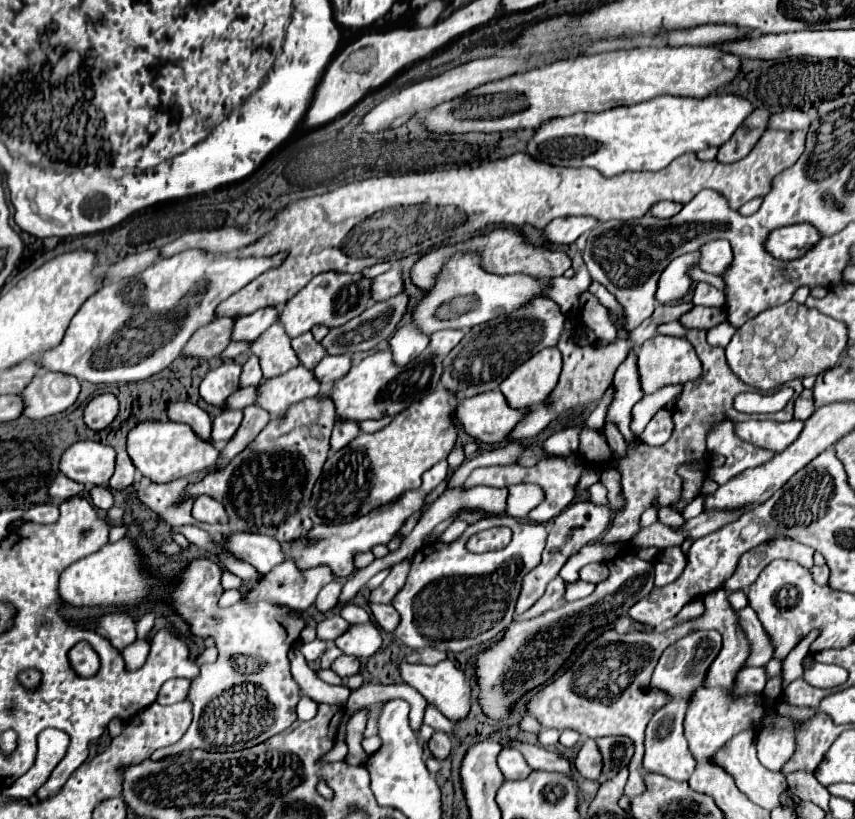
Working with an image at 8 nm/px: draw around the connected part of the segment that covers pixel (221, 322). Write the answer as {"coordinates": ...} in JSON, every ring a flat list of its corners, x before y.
{"coordinates":[[215,318,209,326,199,328,191,340,183,348,183,356,195,356,201,360,209,360,219,356,231,342,233,318]]}

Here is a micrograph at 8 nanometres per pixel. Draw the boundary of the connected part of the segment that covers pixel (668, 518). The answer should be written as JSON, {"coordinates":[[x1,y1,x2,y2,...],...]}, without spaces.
{"coordinates":[[659,506,659,522,669,526,669,528,679,528,679,526,685,524,685,518,679,512,675,512,673,508,669,508,669,506,667,508]]}

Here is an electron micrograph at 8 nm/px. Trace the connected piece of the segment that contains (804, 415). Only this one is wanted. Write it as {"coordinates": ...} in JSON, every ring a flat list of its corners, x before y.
{"coordinates":[[803,390,801,396,795,400,795,418,797,420,807,420,813,412,815,412,813,392,811,390]]}

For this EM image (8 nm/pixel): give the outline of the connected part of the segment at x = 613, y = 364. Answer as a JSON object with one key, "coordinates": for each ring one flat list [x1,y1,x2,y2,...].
{"coordinates":[[683,302,683,304,677,304,677,306,657,306,655,312,645,320,641,322,641,326,637,326,631,336,627,340,615,340,613,344,605,346,605,348,593,348,593,346,577,346,573,342,573,332,569,330,563,330,561,332,561,338,559,338,559,344,557,348,561,350,563,354,563,372,561,372,561,378,559,378,559,384,557,388,553,390,553,394,549,396,547,404,539,404,539,406,533,406,531,408,531,414,519,422,519,426,515,426,515,430,511,432,511,440,523,440,523,438,533,438,537,436,551,420,555,420,557,416,565,414,565,412,575,412,579,410,581,406,593,406,601,400,603,392,607,390,607,386,611,384,613,380,613,374,615,370,619,368,619,364,625,360,627,352,631,348,639,348,645,340,649,340,651,336,657,334,657,328,661,324,667,324,667,322,673,322,673,320,679,320,683,314,687,314,689,310,693,308,691,302]]}

